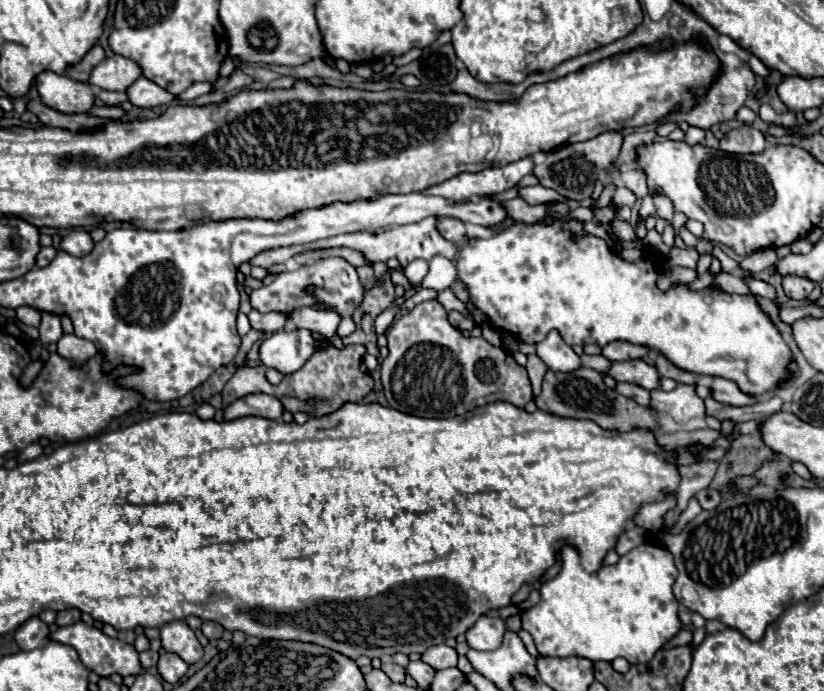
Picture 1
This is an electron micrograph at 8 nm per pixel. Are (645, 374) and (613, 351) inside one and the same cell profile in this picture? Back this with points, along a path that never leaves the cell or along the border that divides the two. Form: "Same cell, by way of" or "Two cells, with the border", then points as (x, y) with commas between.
Two cells, with the border (612, 362), (627, 361), (632, 359), (643, 359)

